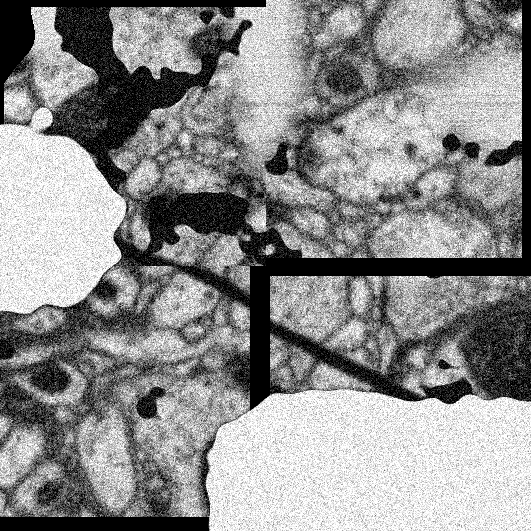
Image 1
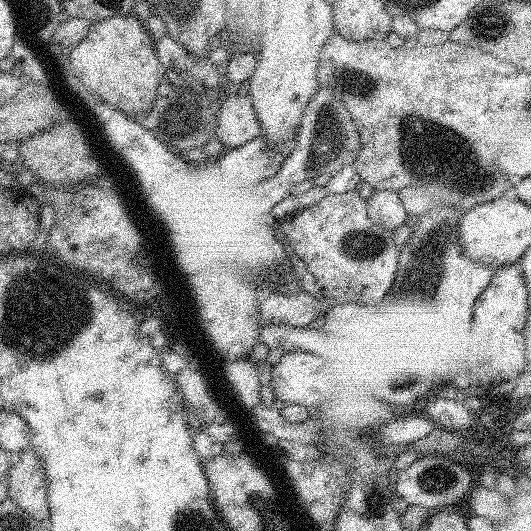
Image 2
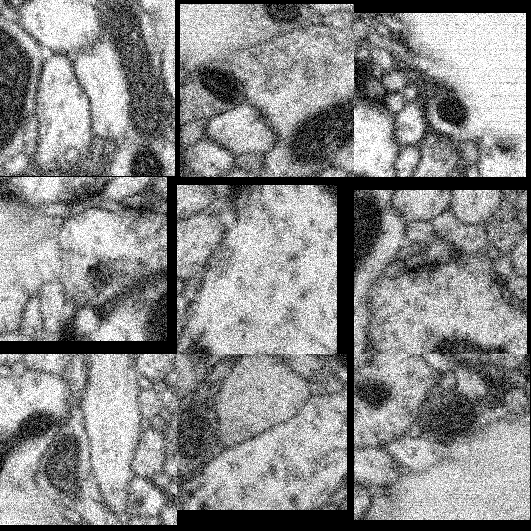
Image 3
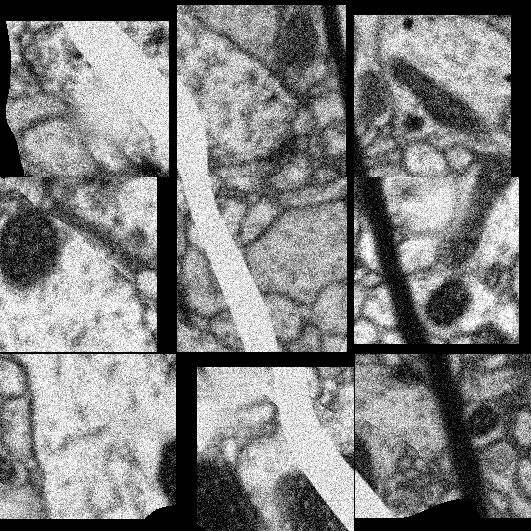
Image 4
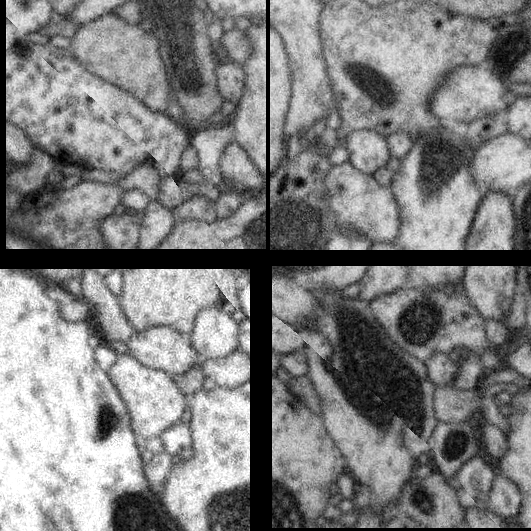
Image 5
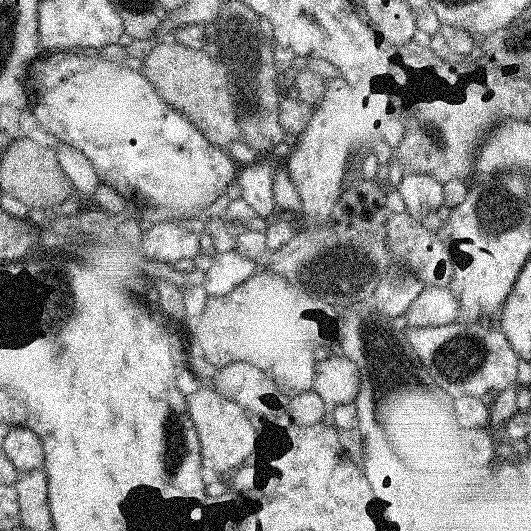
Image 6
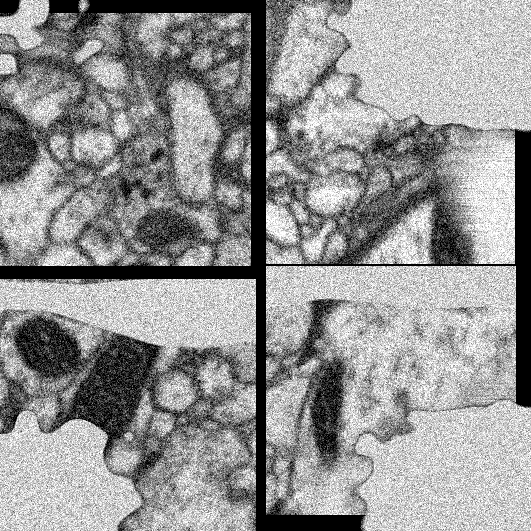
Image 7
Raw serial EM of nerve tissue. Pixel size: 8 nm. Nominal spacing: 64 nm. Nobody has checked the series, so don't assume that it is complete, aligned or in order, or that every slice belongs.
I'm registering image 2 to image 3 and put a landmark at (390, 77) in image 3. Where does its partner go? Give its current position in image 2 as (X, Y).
(507, 448)

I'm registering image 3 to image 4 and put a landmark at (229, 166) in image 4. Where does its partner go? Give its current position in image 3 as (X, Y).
(53, 201)

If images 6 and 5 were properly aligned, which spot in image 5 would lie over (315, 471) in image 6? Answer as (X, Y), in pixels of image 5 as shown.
(245, 427)

